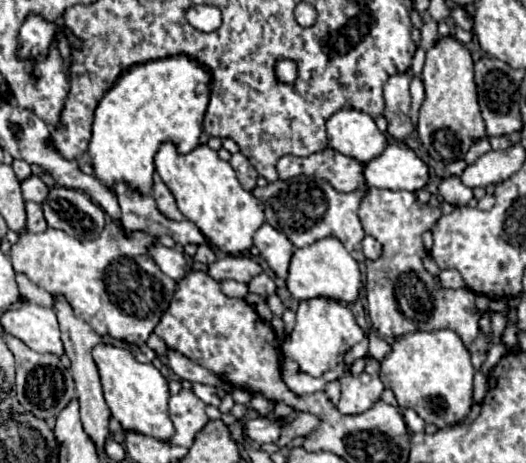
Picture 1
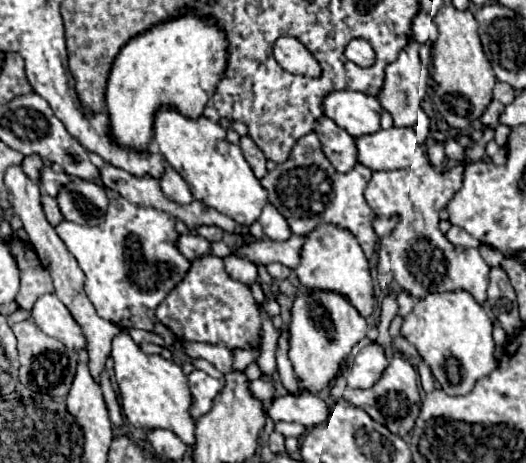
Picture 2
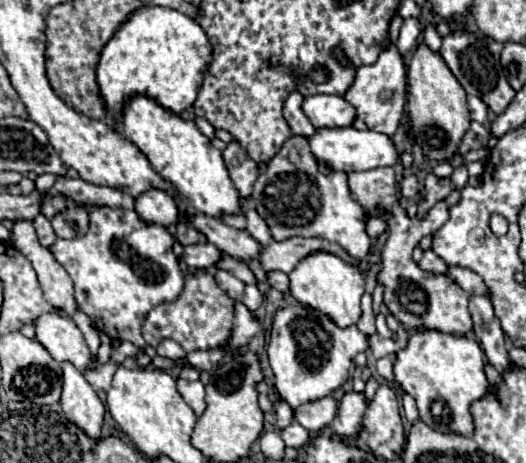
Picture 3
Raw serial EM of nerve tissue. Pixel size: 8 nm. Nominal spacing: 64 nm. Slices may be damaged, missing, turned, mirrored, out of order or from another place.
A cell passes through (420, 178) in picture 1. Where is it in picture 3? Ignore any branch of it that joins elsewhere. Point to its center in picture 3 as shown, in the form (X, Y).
(342, 150)

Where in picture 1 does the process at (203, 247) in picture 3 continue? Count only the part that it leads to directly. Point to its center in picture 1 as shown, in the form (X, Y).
(172, 263)

